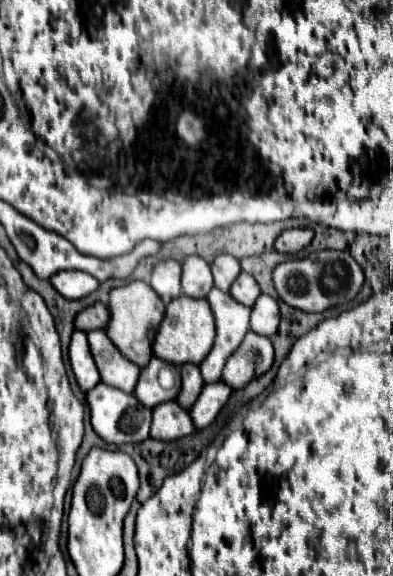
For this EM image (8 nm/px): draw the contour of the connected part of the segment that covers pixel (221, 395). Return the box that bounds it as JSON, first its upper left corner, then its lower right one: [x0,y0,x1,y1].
[192,380,232,430]

